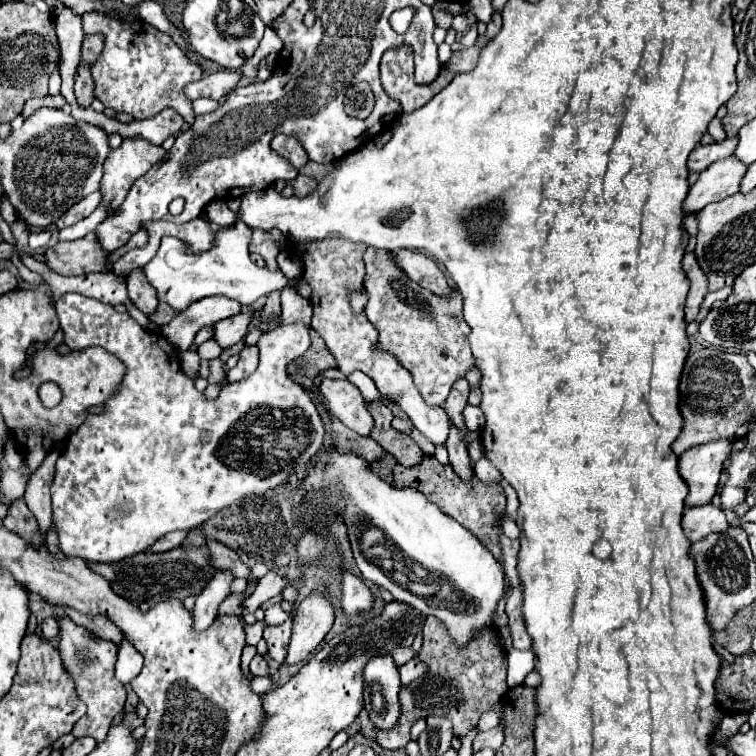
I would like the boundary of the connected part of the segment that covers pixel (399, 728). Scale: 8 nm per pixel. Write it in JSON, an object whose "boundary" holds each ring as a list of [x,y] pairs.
{"boundary":[[[429,616],[423,628],[423,646],[419,658],[423,658],[423,662],[427,664],[427,672],[421,678],[401,688],[399,724],[393,728],[393,732],[377,730],[377,742],[387,750],[403,748],[409,742],[409,730],[413,722],[427,716],[443,716],[451,720],[453,734],[457,738],[463,738],[467,732],[471,732],[477,726],[479,718],[487,710],[491,710],[493,704],[499,702],[501,692],[505,692],[507,688],[507,660],[503,648],[499,646],[499,634],[495,628],[485,628],[481,636],[473,640],[473,644],[461,648],[453,644],[441,620]]]}

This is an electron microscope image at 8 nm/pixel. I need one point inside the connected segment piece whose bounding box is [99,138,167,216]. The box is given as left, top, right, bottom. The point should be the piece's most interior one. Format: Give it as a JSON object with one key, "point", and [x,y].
{"point":[136,156]}

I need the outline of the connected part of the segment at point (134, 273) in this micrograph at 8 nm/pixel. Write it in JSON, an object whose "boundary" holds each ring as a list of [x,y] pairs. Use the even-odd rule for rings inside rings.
{"boundary":[[[141,268],[131,270],[131,274],[127,276],[127,286],[129,286],[129,298],[131,298],[131,302],[143,314],[155,312],[155,308],[157,308],[157,296],[153,292],[153,286],[145,280],[145,274],[141,272]]]}

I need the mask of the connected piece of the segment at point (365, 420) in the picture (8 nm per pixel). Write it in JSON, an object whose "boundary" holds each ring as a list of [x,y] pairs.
{"boundary":[[[323,380],[319,384],[321,396],[329,404],[329,412],[337,416],[347,428],[361,436],[369,436],[373,428],[373,418],[365,408],[363,394],[349,380]]]}

